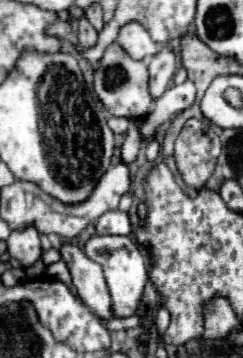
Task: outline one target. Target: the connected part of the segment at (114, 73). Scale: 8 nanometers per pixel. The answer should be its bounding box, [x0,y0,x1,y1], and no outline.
[95,42,153,118]

